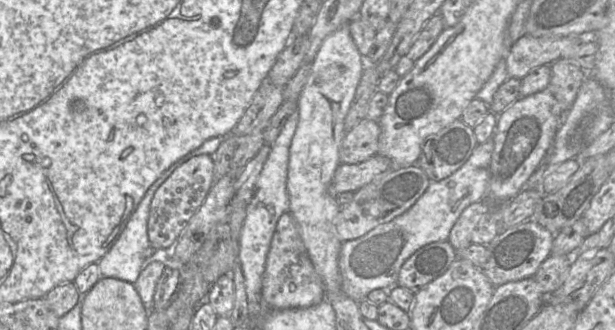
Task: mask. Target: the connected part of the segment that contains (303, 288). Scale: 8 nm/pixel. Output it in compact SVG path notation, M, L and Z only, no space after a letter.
M289 211L283 213L276 224L262 277L262 308L280 310L307 308L318 305L325 299L325 287L316 272L297 224Z

